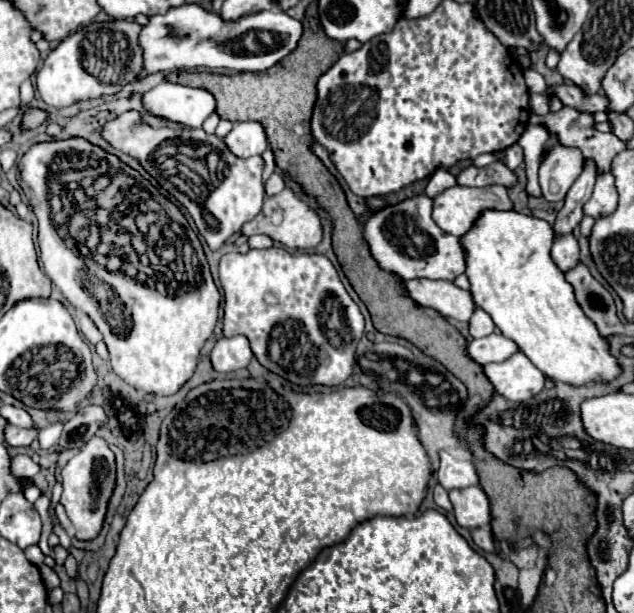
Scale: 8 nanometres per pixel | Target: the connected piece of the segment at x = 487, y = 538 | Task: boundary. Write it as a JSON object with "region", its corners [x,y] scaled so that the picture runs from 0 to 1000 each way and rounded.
{"region":[[[756,860],[756,863],[746,863],[743,866],[746,873],[746,883],[752,892],[771,899],[771,902],[781,902],[784,899],[784,886],[778,879],[778,869],[774,869],[774,860]]]}

